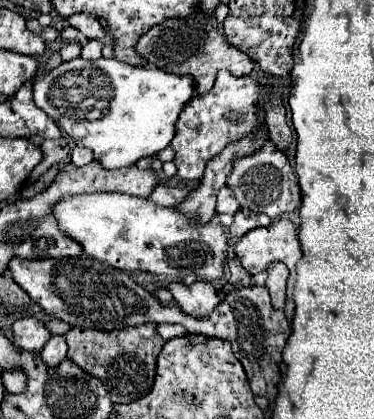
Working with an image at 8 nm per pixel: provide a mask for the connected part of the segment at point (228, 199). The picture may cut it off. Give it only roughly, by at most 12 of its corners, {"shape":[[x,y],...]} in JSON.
{"shape":[[225,186],[217,194],[215,212],[235,214],[239,204]]}

